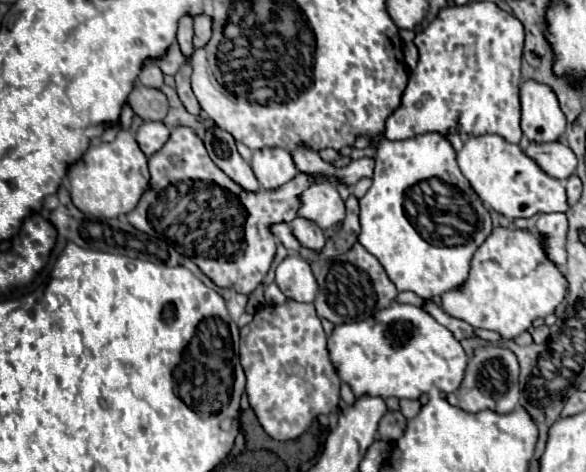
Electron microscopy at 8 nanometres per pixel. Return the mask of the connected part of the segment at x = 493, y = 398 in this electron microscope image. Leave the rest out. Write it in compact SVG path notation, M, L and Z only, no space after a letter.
M481 346L475 348L475 354L469 358L465 368L465 378L461 386L447 394L447 400L453 406L463 408L465 412L479 412L479 410L495 410L499 414L507 414L515 410L519 400L519 362L515 354L505 346Z

